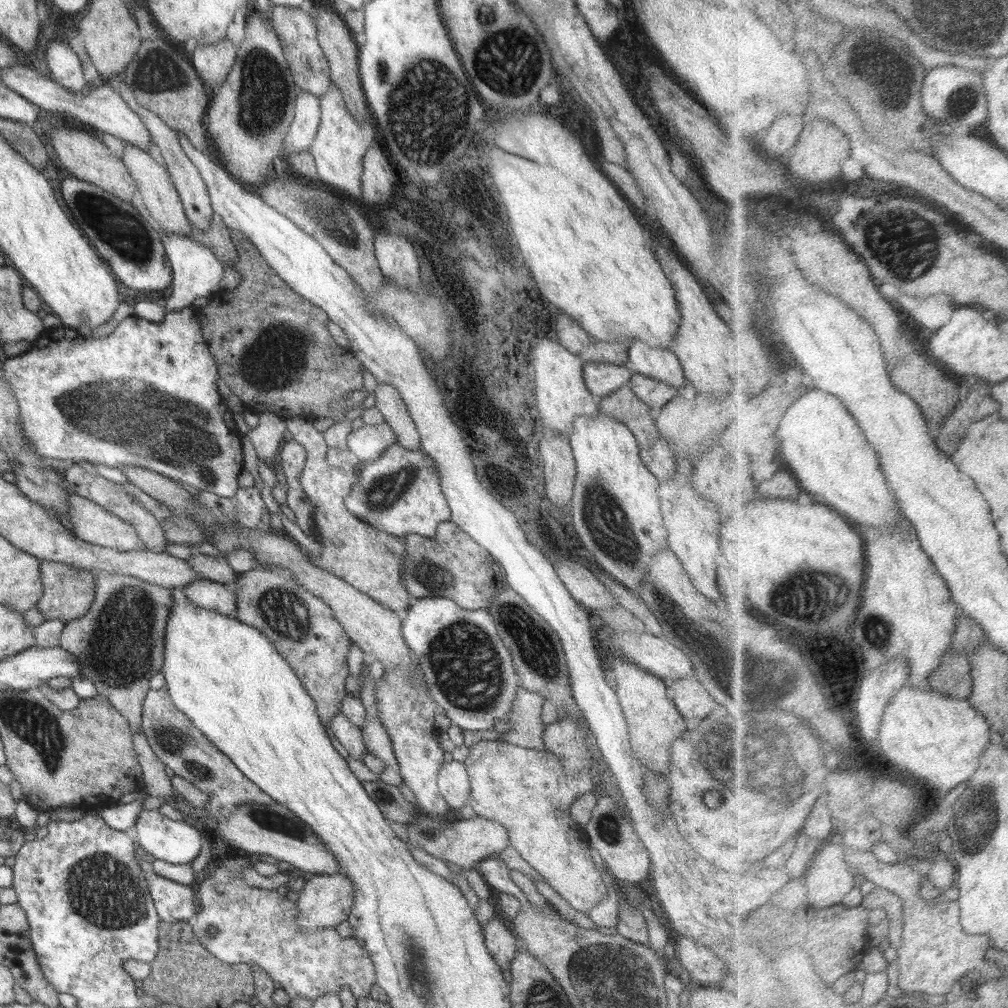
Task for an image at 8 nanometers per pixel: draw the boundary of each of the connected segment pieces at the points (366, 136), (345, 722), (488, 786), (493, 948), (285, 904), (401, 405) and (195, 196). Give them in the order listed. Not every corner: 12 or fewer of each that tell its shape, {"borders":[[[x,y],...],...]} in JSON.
{"borders":[[[334,83],[309,148],[317,181],[360,198],[374,118],[354,119]],[[342,713],[332,725],[333,740],[360,761],[367,752],[360,727]],[[482,739],[475,814],[580,914],[608,894],[570,804],[594,770]],[[495,915],[482,927],[484,942],[499,964],[510,968],[519,947],[512,926]],[[230,858],[196,884],[188,923],[230,964],[257,964],[290,1000],[376,983],[336,928],[304,930],[295,903]],[[378,384],[371,403],[404,449],[421,437],[400,392]],[[110,75],[113,89],[140,116],[164,157],[191,225],[212,221],[209,192],[176,131]]]}

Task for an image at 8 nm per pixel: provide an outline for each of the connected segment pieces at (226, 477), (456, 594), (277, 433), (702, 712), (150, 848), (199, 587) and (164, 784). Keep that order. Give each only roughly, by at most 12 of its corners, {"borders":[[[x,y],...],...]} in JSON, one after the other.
{"borders":[[[191,307],[8,357],[46,458],[231,498],[233,413]],[[452,521],[409,534],[402,583],[488,608],[501,564]],[[262,417],[244,436],[258,458],[277,466],[283,421]],[[664,678],[684,718],[718,706],[698,680]],[[144,809],[129,830],[148,859],[191,864],[201,835]],[[196,579],[183,588],[198,608],[237,614],[228,585]],[[133,730],[134,750],[141,764],[146,792],[174,802],[166,765],[146,735]]]}

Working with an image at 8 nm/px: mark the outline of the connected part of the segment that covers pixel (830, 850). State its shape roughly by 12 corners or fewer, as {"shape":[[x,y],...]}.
{"shape":[[830,844],[810,870],[810,900],[842,904],[858,884],[844,844]]}

